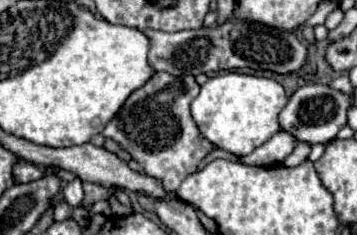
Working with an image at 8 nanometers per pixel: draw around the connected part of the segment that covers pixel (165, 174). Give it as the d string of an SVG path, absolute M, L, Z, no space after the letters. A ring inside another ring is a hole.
M155 73L141 89L133 91L129 95L129 99L123 103L123 107L119 109L119 113L109 121L109 125L103 129L103 135L105 137L115 137L115 141L127 149L131 153L131 157L143 165L145 173L155 177L157 181L163 183L163 187L167 191L177 191L181 181L195 173L199 163L213 151L213 145L203 139L197 131L197 125L189 113L189 105L191 101L197 97L199 93L199 85L195 83L195 79L191 75L181 75L181 77L175 77L171 73Z

